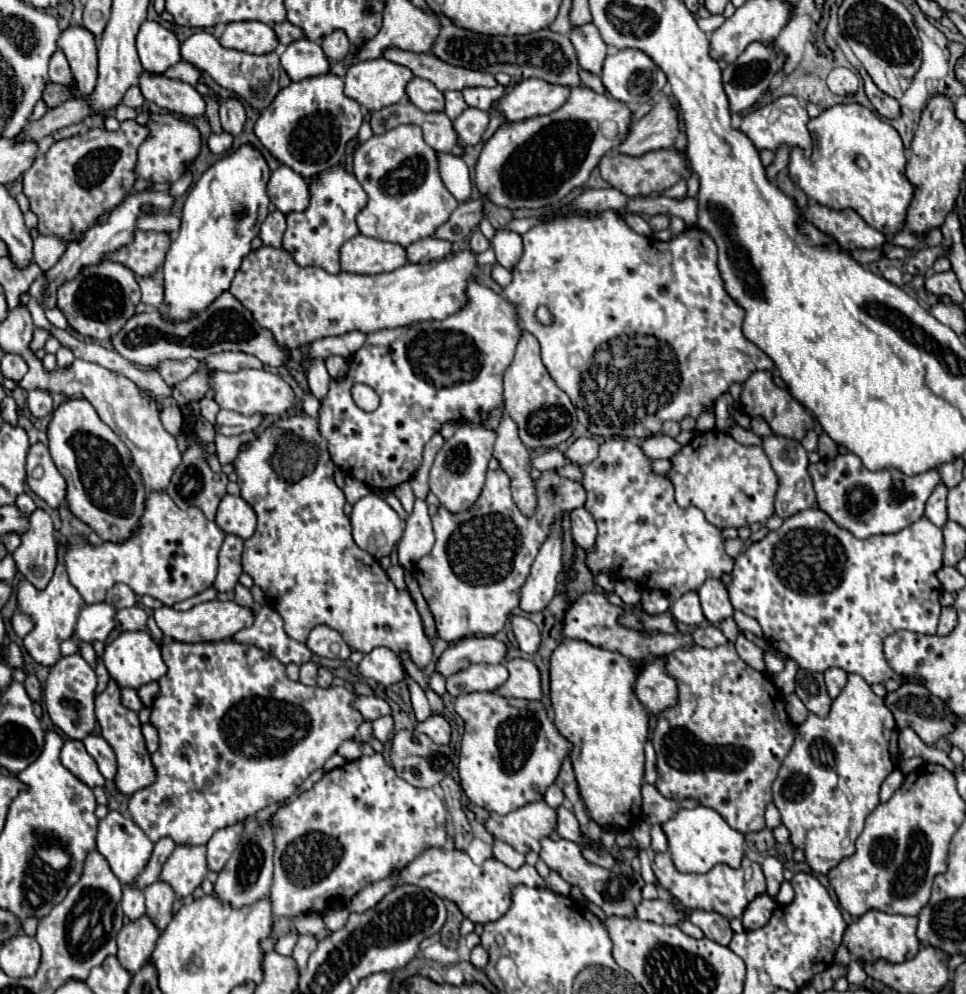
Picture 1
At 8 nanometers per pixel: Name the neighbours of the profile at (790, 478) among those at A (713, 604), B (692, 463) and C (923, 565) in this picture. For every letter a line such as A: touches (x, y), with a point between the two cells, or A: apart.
A: apart
B: touches (775, 473)
C: touches (799, 512)

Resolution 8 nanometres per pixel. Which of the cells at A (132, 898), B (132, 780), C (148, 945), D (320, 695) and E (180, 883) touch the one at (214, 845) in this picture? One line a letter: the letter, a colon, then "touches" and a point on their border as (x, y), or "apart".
A: apart
B: apart
C: apart
D: touches (224, 827)
E: touches (206, 857)

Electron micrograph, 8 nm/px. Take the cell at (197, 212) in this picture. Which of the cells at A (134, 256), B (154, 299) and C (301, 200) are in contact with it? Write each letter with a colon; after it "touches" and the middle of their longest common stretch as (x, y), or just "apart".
A: touches (165, 255)
B: touches (164, 295)
C: touches (266, 188)

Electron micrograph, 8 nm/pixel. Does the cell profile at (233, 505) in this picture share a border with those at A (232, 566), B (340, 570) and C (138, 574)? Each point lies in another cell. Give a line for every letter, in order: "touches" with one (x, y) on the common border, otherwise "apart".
A: touches (236, 535)
B: touches (254, 514)
C: touches (218, 527)

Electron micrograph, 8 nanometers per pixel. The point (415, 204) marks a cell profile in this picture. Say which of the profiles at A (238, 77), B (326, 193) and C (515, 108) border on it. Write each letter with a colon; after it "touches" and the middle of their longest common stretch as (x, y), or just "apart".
A: apart
B: touches (366, 201)
C: apart

